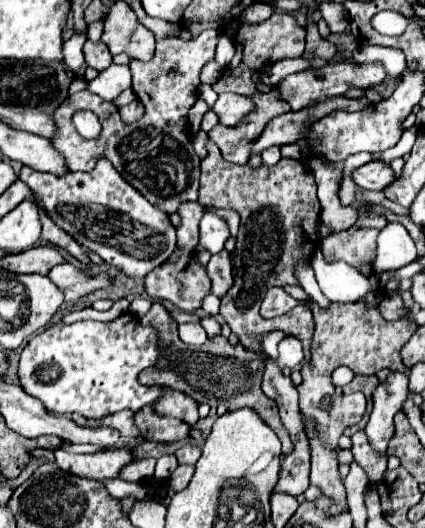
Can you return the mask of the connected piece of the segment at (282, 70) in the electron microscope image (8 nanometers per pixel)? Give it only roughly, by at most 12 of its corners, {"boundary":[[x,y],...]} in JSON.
{"boundary":[[304,57],[272,63],[268,81],[280,83],[292,73],[308,69]]}

